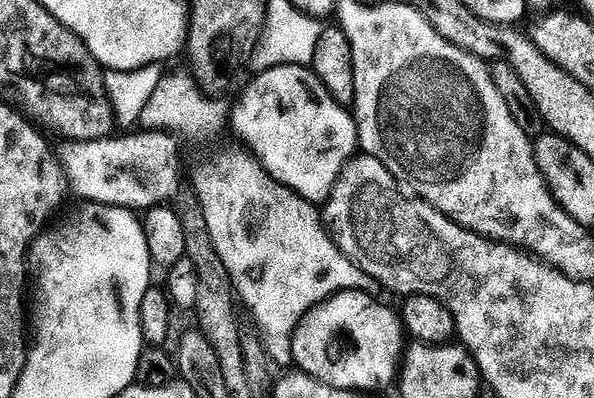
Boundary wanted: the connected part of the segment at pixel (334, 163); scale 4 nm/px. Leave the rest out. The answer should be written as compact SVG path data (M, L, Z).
M298 65L272 67L263 71L262 76L258 77L260 79L251 82L243 100L233 107L230 126L273 179L293 190L305 202L320 206L328 202L344 164L357 153L358 124L351 113L327 93L322 81L308 81L301 74L304 70Z

